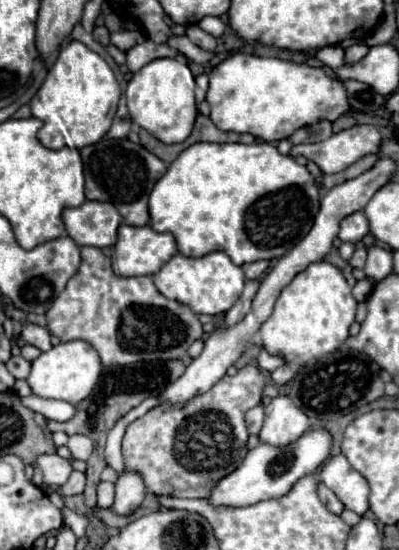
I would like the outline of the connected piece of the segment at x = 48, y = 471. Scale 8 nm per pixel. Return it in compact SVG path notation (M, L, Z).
M57 453L53 455L39 455L37 465L43 471L43 479L51 487L61 487L67 483L69 475L73 473L73 467L67 459L61 459Z

